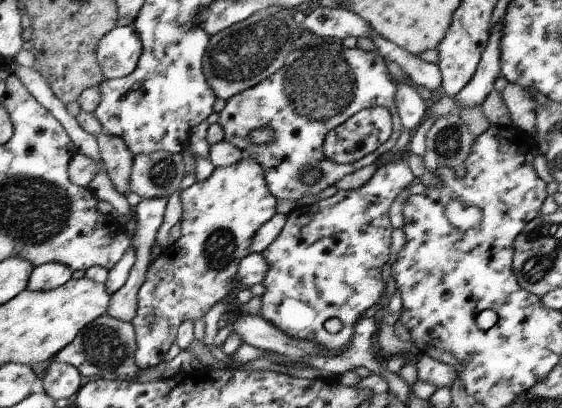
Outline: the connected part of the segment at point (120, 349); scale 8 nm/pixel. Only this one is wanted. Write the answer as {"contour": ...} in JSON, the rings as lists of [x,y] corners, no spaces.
{"contour":[[[103,313],[88,322],[80,331],[77,331],[73,340],[61,348],[55,354],[54,359],[57,362],[70,364],[73,368],[76,368],[84,381],[91,378],[124,380],[125,377],[132,377],[139,372],[139,368],[134,361],[135,347],[132,324],[115,320],[108,314]]]}

